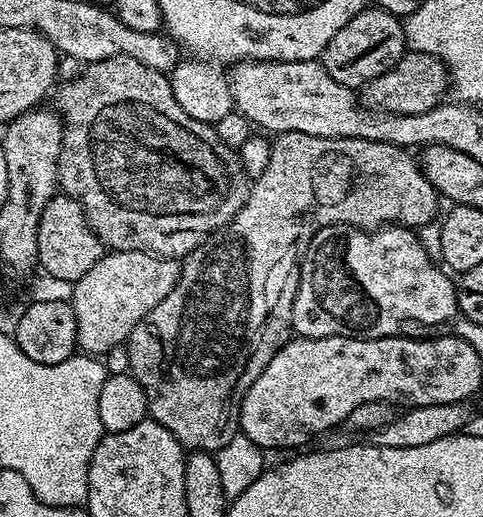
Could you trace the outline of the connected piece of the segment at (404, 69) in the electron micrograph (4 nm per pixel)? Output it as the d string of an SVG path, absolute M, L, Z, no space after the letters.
M408 51L396 65L390 67L384 74L365 83L362 88L362 101L367 108L378 113L422 115L441 104L449 89L448 67L442 63L442 59L434 55Z

